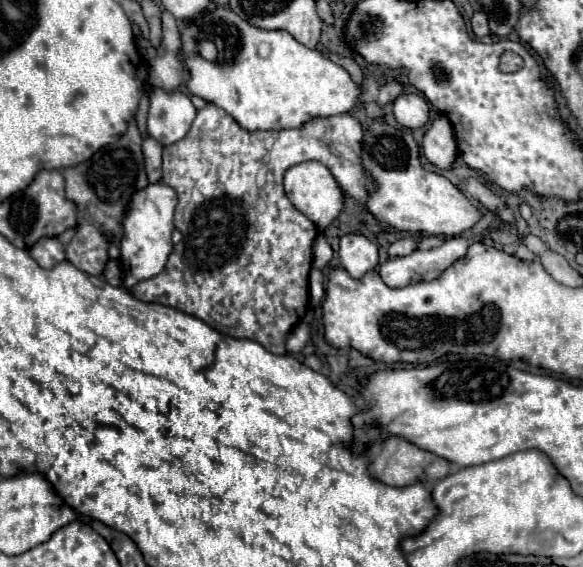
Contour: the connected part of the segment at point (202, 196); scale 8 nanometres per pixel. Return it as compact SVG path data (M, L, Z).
M207 103L203 109L197 111L197 117L195 117L189 133L181 141L163 147L163 179L161 181L177 191L179 203L177 203L177 209L175 209L173 223L175 223L175 229L183 233L183 241L179 241L173 247L173 251L171 251L171 255L167 259L167 265L165 265L165 269L159 275L155 275L151 279L145 279L145 281L139 281L135 287L129 289L129 293L133 297L141 299L141 301L169 305L169 307L175 307L175 309L179 309L183 313L195 315L195 317L199 317L201 321L205 321L207 325L211 325L213 329L217 329L223 335L229 335L229 337L235 337L235 339L253 339L253 341L261 343L267 351L283 355L285 353L287 333L293 329L293 325L297 321L301 321L301 317L307 311L307 301L309 301L309 271L311 271L311 261L313 261L313 241L317 237L317 227L311 223L311 219L305 217L301 211L297 211L293 207L293 203L287 199L287 195L283 195L283 173L289 167L301 163L301 161L311 161L311 159L319 161L319 163L323 163L333 173L333 176L344 191L364 205L369 191L373 189L373 181L361 169L361 157L359 157L361 155L361 137L363 137L361 123L355 117L347 115L347 113L343 113L343 115L331 115L331 117L315 117L315 119L307 121L303 127L297 127L297 129L253 131L251 133L251 131L243 129L241 125L237 125L235 119L231 115L227 115L223 109L219 109L213 103Z

